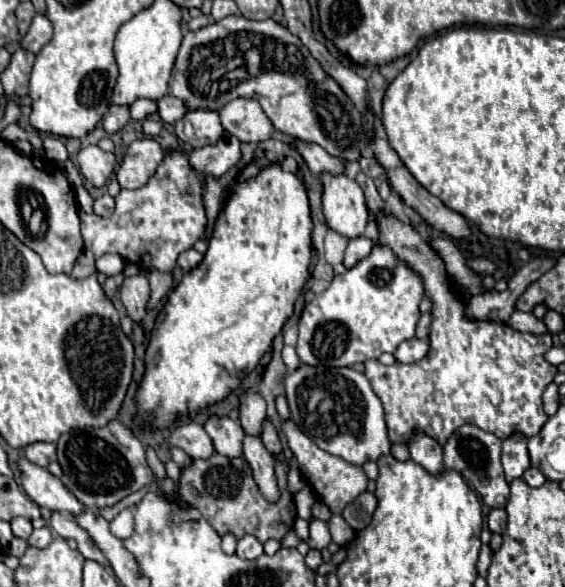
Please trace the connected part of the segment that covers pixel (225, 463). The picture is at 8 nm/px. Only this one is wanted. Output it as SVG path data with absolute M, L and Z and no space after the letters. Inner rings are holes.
M213 453L209 459L191 459L191 463L181 469L179 497L185 505L197 507L221 537L225 533L233 533L237 539L243 535L255 535L261 543L265 543L265 539L281 541L293 529L293 521L297 517L293 495L287 489L287 473L289 463L275 461L279 499L271 503L261 495L245 457L225 457Z

